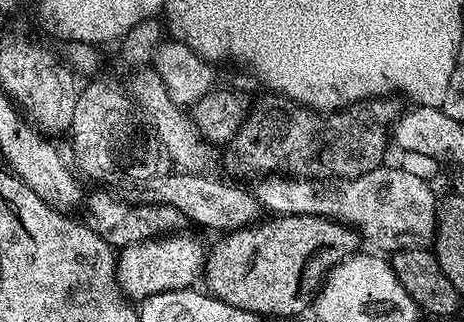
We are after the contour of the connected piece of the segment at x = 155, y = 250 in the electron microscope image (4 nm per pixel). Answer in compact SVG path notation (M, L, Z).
M173 232L150 242L123 247L116 260L116 282L129 300L143 300L167 290L187 290L197 285L204 273L206 246L192 234Z

